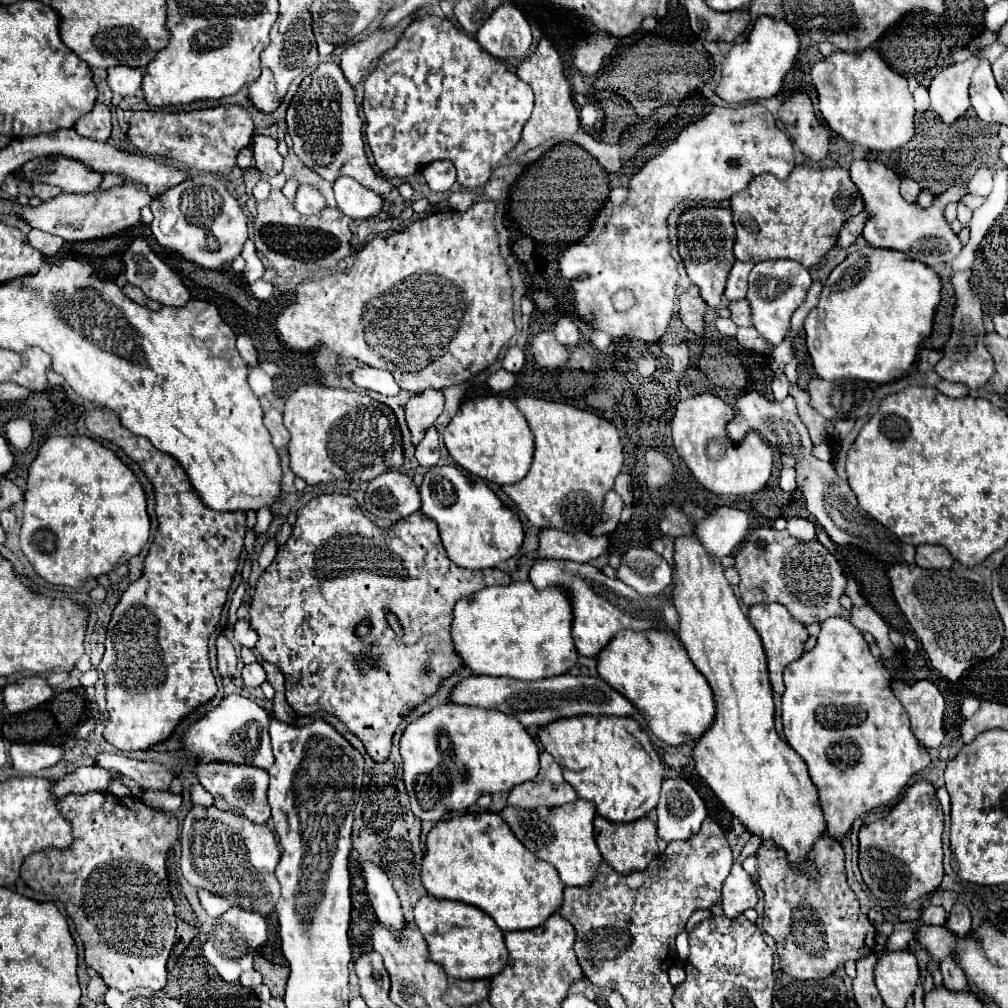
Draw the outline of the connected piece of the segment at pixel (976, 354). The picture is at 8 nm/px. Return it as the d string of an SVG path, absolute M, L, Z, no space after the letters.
M972 270L955 271L951 275L951 283L955 287L955 295L965 295L957 297L957 307L953 311L953 333L943 349L943 359L935 365L935 371L945 379L945 381L955 381L955 383L965 383L971 389L983 387L993 375L995 375L995 365L993 357L985 347L985 329L983 329L983 311L981 311L981 301L979 297L973 295L970 286Z

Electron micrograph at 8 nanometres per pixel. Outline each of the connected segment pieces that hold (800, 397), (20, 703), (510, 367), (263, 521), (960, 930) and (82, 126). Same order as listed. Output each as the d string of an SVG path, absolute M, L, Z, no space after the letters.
M797 385L791 387L789 393L791 393L793 399L797 401L799 417L801 417L801 421L807 425L813 445L829 443L829 437L831 437L831 431L833 431L833 421L823 419L823 417L811 407L811 403L809 403L809 395L807 395L803 389L799 389Z
M29 675L19 679L17 683L11 683L3 689L3 701L5 707L11 713L23 713L29 711L41 703L45 703L53 695L47 681L39 675Z
M511 345L505 353L505 359L503 359L503 367L511 373L517 373L525 363L525 351L517 345Z
M261 507L257 511L257 525L255 525L255 531L257 535L263 535L267 529L269 529L269 523L273 521L273 513L269 507Z
M955 903L949 917L947 917L947 923L945 923L955 935L967 935L969 929L971 929L971 915L969 915L969 909L963 905L963 903Z
M97 103L95 109L75 123L75 131L93 141L107 141L111 135L111 111L107 105Z

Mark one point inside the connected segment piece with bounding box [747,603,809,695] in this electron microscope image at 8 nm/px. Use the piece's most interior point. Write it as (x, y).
(783, 637)

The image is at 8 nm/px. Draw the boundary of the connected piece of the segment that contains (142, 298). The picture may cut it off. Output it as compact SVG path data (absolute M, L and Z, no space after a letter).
M125 285L123 287L123 293L129 297L129 299L133 299L135 303L139 303L139 305L143 305L143 307L149 307L149 309L159 309L161 307L161 303L157 303L157 301L151 301L139 287L135 287L135 285Z

